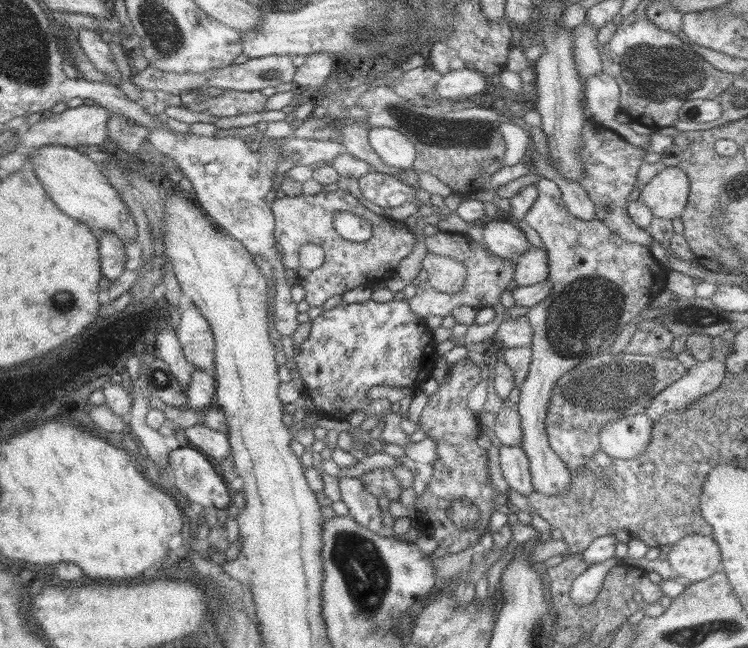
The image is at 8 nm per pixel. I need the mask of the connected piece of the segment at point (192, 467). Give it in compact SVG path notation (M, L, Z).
M178 447L170 450L168 454L168 471L174 486L186 496L195 508L216 508L216 512L227 508L232 499L228 492L228 482L223 480L218 472L212 466L212 462L208 460L203 452L192 447Z

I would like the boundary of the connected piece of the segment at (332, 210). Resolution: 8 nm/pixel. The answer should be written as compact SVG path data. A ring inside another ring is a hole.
M339 188L336 192L321 191L314 196L290 197L279 194L270 205L275 217L273 236L282 253L281 263L285 269L298 270L298 283L305 290L304 300L310 307L322 306L331 296L343 295L353 288L365 288L366 284L374 284L378 280L385 282L395 275L398 264L415 248L415 234L409 228L402 226L402 230L398 230L390 218L382 218L370 212L361 203L360 215L355 214L356 202L356 198ZM336 212L349 212L368 220L373 227L371 238L362 243L344 241L333 226ZM306 244L316 244L324 250L325 262L316 270L299 266L299 249Z

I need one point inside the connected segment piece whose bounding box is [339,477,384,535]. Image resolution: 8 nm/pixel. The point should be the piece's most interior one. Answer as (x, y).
(363, 507)

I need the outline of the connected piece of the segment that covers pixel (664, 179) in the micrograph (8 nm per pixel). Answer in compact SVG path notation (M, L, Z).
M662 166L639 195L639 200L656 218L673 221L681 216L689 196L689 179L684 169Z

